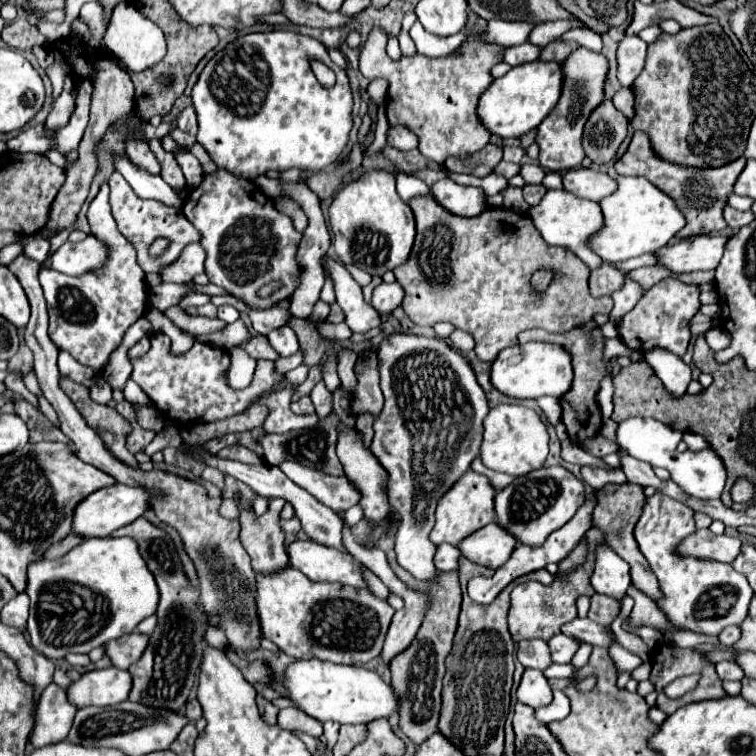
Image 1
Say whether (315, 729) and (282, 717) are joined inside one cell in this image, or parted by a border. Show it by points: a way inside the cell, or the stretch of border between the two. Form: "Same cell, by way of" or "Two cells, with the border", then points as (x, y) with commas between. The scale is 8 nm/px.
Same cell, by way of (298, 723)

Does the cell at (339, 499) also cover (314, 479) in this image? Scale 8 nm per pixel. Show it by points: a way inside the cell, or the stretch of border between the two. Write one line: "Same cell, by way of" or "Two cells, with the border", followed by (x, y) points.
Same cell, by way of (327, 495)

